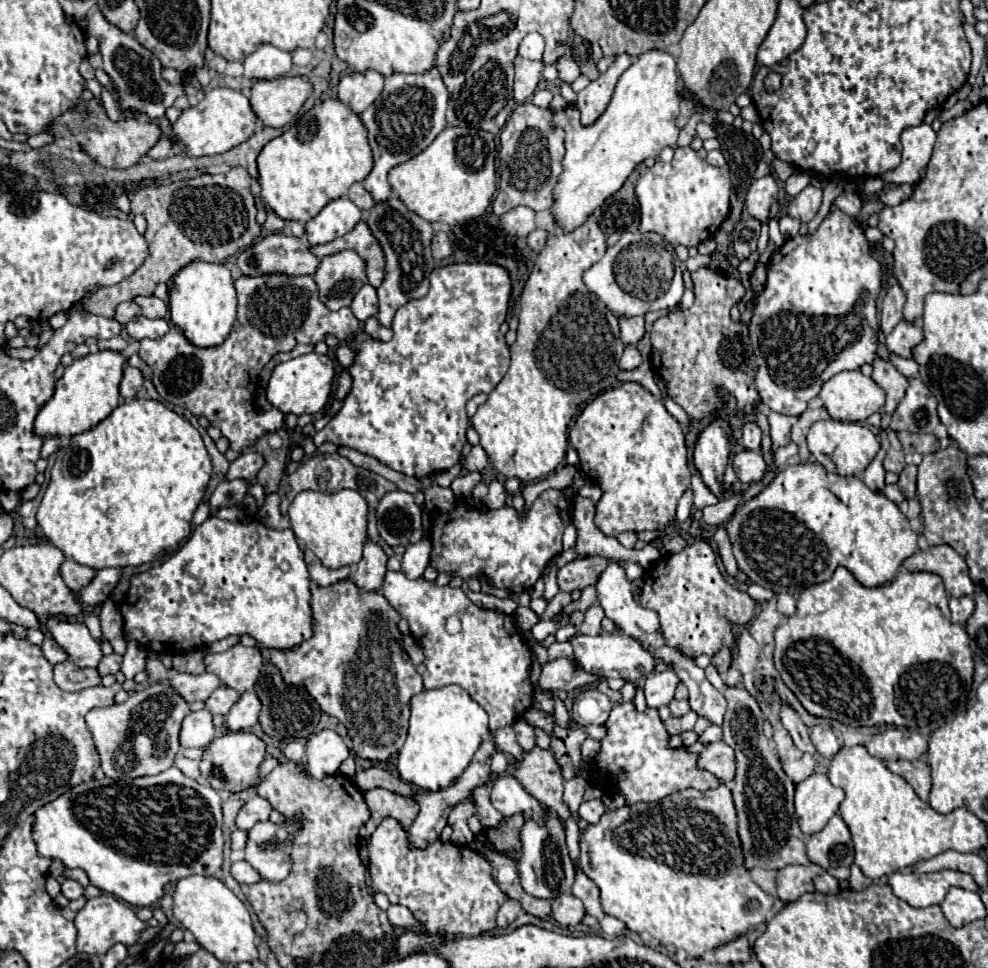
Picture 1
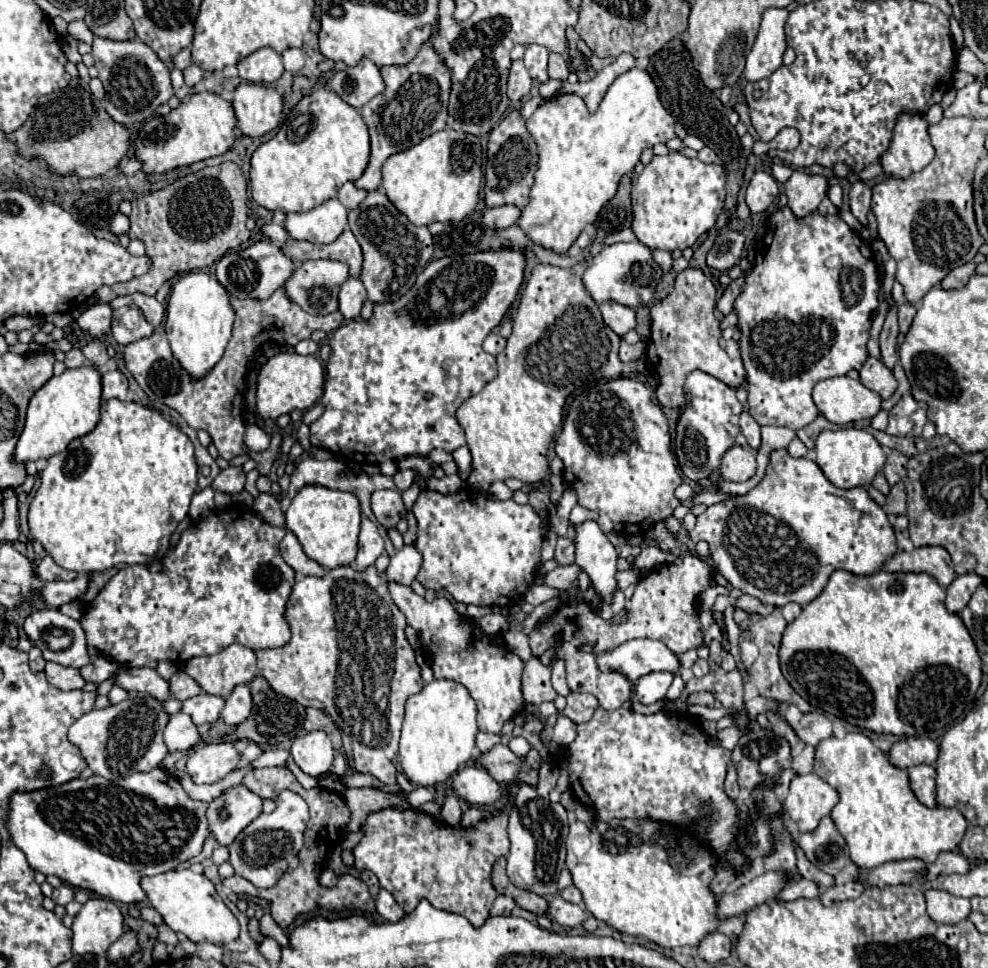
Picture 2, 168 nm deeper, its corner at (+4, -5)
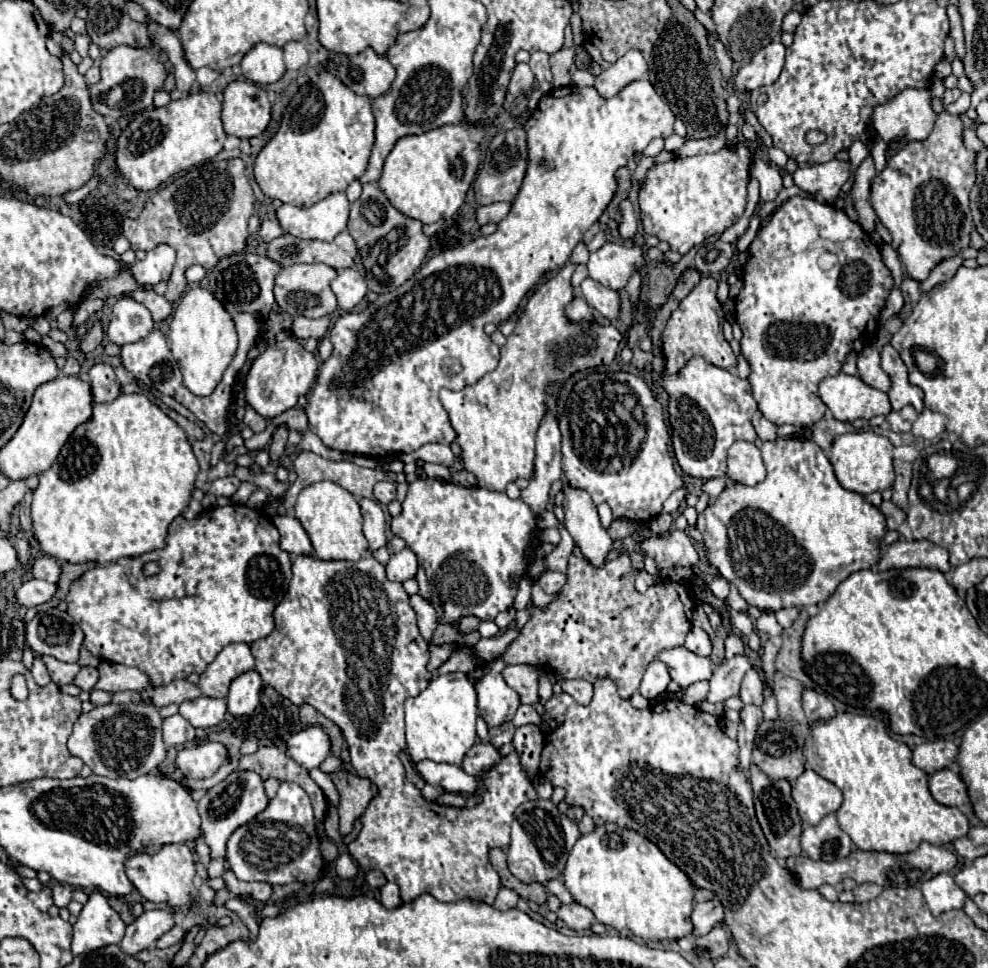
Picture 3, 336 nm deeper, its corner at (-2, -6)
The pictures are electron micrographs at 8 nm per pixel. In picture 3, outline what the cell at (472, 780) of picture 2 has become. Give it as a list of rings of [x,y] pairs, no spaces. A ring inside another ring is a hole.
[[[425,760],[423,764],[417,764],[417,770],[425,778],[425,782],[441,786],[445,792],[453,792],[453,794],[475,794],[477,792],[479,780],[463,772],[461,766],[435,764],[431,760]]]

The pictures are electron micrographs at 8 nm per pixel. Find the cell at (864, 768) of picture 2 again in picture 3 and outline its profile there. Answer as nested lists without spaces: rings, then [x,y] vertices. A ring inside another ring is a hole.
[[[837,714],[827,722],[811,724],[809,736],[807,764],[843,792],[845,800],[837,810],[837,820],[859,850],[909,854],[921,842],[947,846],[967,834],[967,816],[959,808],[933,800],[927,788],[927,774],[911,764],[909,746],[893,740],[881,720]]]

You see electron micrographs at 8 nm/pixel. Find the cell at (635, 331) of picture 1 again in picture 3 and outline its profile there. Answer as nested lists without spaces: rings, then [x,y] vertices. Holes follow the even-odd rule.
[[[585,278],[581,282],[581,292],[583,292],[583,298],[587,300],[587,304],[593,310],[597,310],[601,316],[609,318],[611,322],[619,318],[619,312],[621,312],[619,292],[611,292],[609,288],[603,288],[599,282],[595,282],[591,278]]]

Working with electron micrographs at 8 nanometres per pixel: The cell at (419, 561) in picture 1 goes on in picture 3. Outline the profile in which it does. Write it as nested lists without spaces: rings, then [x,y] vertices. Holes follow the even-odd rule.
[[[405,548],[401,552],[391,554],[391,560],[387,562],[385,568],[387,568],[387,578],[389,580],[393,580],[393,582],[405,582],[409,578],[415,578],[419,562],[417,562],[415,552]]]

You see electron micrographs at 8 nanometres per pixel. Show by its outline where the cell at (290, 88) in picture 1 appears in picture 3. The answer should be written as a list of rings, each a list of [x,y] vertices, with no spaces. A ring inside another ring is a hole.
[[[235,80],[223,92],[223,126],[237,138],[253,138],[271,122],[271,102],[265,90],[249,80]]]

